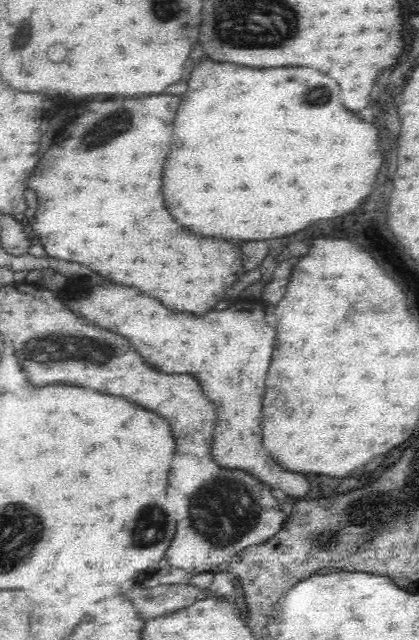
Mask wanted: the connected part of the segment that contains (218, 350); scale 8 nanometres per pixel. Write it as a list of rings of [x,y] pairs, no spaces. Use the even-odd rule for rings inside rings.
[[[118,286],[118,292],[92,288],[88,298],[70,302],[74,312],[84,312],[86,322],[122,334],[130,346],[162,374],[192,374],[204,394],[214,402],[218,424],[214,428],[212,460],[220,468],[242,470],[256,482],[272,490],[282,490],[290,498],[302,499],[310,492],[310,480],[304,474],[286,472],[270,460],[262,448],[262,396],[264,378],[274,348],[274,328],[266,324],[262,308],[236,310],[234,306],[222,312],[210,312],[202,318],[190,312],[168,310],[162,302],[144,296],[138,290]],[[252,426],[252,436],[246,436]],[[244,432],[244,434],[242,434]]]

